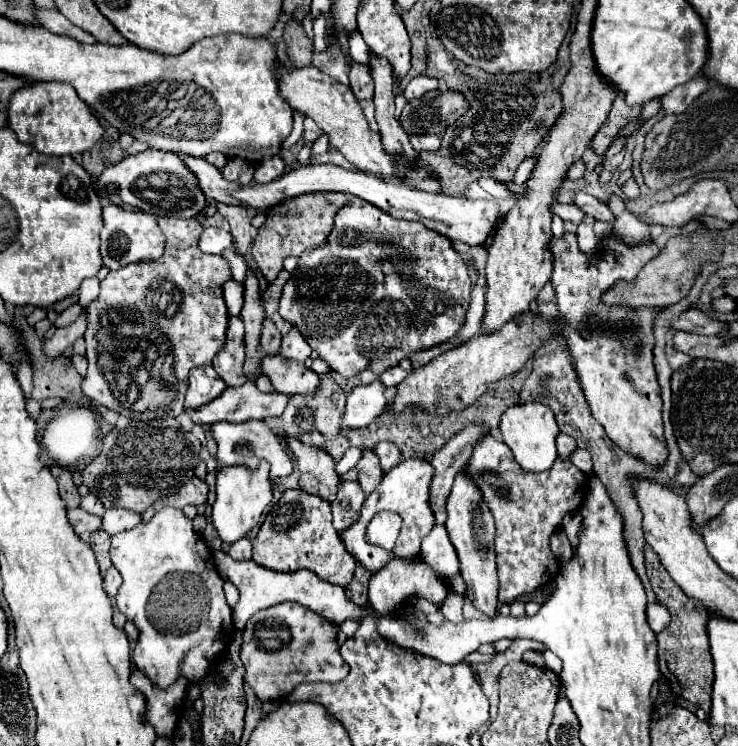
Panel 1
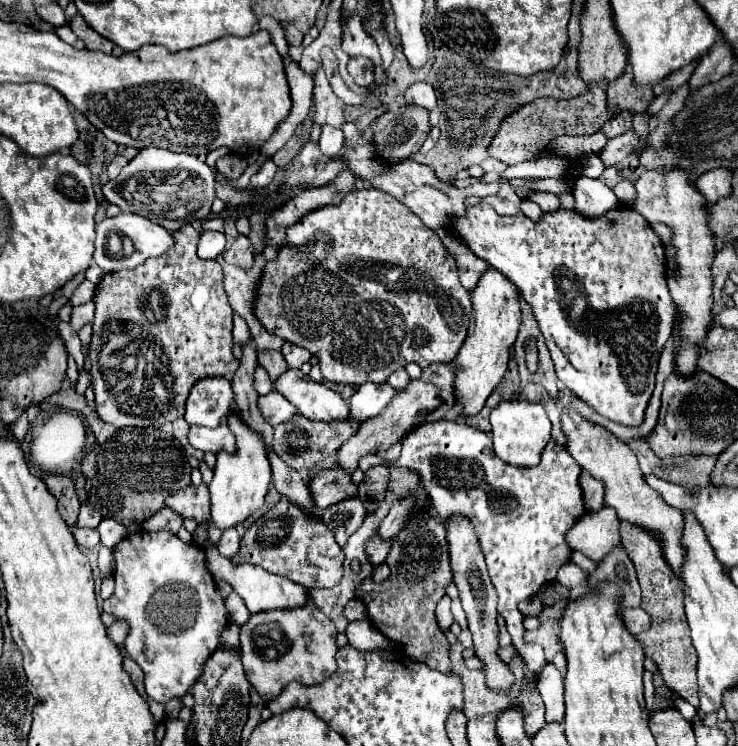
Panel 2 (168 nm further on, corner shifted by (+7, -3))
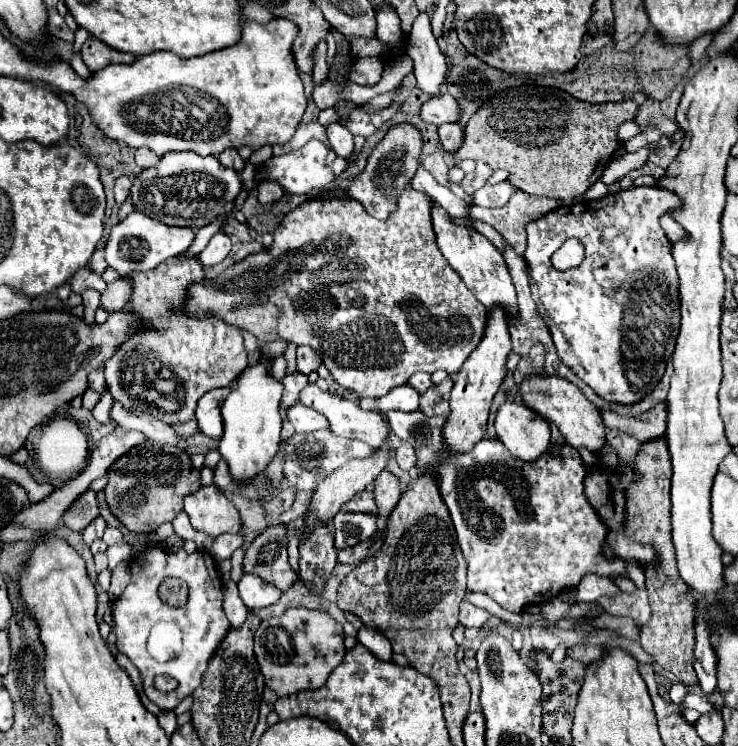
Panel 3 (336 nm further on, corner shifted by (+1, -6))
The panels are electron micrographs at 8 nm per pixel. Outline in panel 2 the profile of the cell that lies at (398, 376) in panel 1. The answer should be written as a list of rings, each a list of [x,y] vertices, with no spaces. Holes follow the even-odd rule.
[[[399,368],[399,370],[395,370],[389,378],[387,378],[387,384],[391,384],[393,388],[405,388],[407,386],[407,382],[409,382],[409,376],[407,376],[407,372],[405,372],[405,368]]]

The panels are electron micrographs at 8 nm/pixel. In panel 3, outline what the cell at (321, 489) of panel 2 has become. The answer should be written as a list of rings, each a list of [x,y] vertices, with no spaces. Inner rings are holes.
[[[369,489],[361,491],[361,495],[353,497],[353,501],[349,501],[349,503],[343,505],[343,511],[349,511],[349,513],[369,513],[369,515],[377,515],[377,505],[375,505],[373,493],[371,493]]]

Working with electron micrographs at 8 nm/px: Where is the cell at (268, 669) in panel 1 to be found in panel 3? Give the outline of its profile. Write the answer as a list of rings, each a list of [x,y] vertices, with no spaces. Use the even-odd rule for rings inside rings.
[[[297,607],[263,621],[255,633],[255,657],[265,675],[267,687],[279,697],[305,689],[319,689],[325,685],[331,671],[343,661],[343,637],[343,627],[325,611]]]

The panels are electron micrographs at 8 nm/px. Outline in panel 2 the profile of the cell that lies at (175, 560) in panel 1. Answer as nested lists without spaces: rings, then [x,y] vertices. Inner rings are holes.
[[[141,530],[123,538],[113,548],[113,556],[113,578],[117,586],[113,596],[103,602],[103,610],[129,622],[129,636],[123,646],[129,658],[133,658],[145,672],[147,696],[161,704],[169,702],[173,696],[185,696],[195,680],[199,680],[203,674],[205,662],[209,660],[211,652],[215,652],[221,632],[227,626],[227,610],[223,598],[217,592],[215,580],[205,566],[205,552],[193,542],[183,542],[171,530]]]

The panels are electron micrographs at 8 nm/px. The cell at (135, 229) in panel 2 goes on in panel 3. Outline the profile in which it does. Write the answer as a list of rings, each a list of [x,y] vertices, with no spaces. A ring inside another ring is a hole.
[[[133,211],[111,229],[109,241],[105,245],[105,259],[119,275],[129,275],[133,271],[151,271],[165,259],[177,257],[185,249],[189,249],[193,239],[195,233],[189,227],[173,227],[173,225],[157,223],[155,219],[149,219],[147,215]]]

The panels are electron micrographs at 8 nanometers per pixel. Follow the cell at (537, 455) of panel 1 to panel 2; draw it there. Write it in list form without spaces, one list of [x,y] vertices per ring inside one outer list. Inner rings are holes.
[[[511,400],[501,402],[491,412],[491,426],[493,426],[493,450],[495,454],[507,462],[515,464],[519,468],[533,468],[539,464],[543,456],[543,448],[551,440],[551,420],[545,414],[545,408],[541,404],[533,404],[527,400]]]

